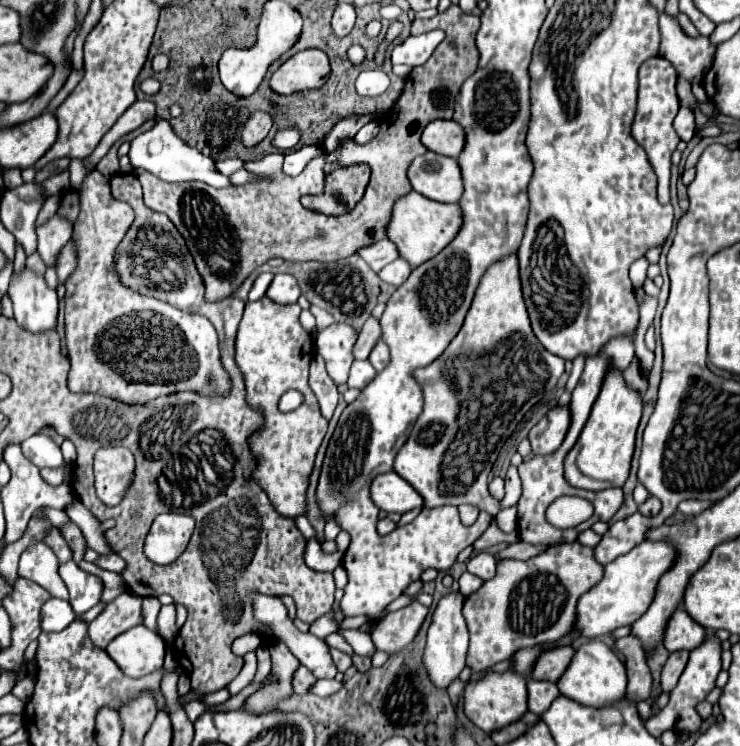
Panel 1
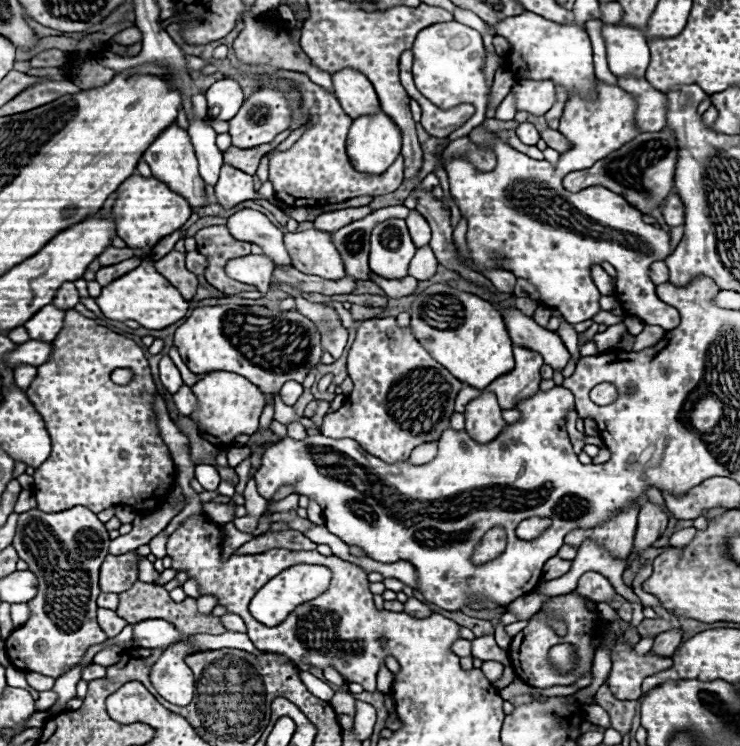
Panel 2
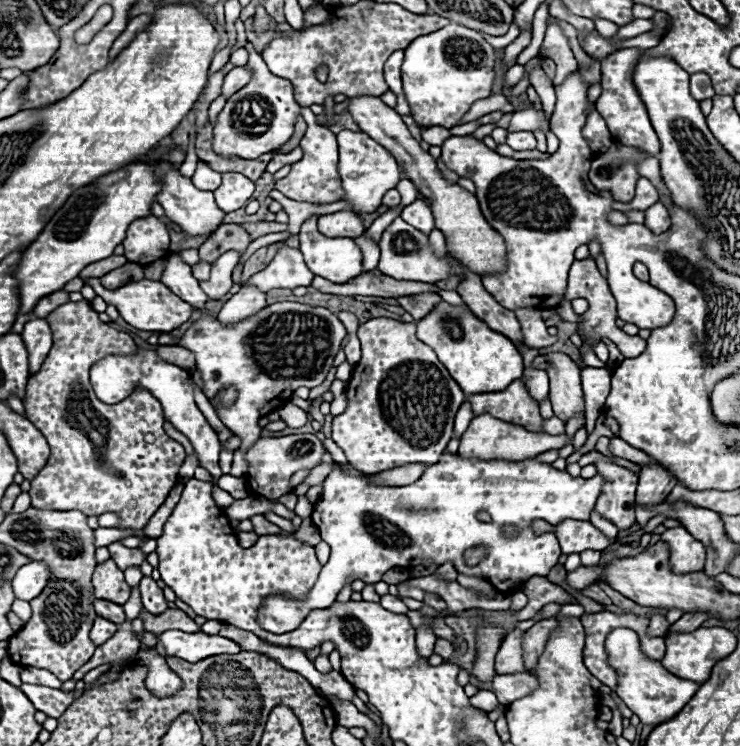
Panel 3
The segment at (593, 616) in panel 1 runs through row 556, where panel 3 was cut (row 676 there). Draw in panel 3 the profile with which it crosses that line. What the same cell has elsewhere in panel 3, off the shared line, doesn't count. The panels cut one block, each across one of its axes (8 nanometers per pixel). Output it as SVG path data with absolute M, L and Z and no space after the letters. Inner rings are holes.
M614 628L606 636L604 644L606 644L606 654L608 654L608 664L618 674L616 694L630 706L630 710L634 714L640 716L642 724L654 724L656 726L660 722L666 722L670 716L678 714L678 710L682 710L682 706L686 706L688 700L700 688L700 684L676 678L668 670L664 670L660 662L646 658L646 654L640 648L638 634L630 628Z

